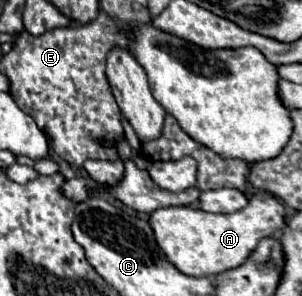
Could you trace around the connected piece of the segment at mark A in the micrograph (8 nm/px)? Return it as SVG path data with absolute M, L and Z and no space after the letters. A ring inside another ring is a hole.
M253 194L249 204L233 214L211 214L191 206L161 208L149 216L157 246L165 258L187 276L215 276L229 268L241 266L255 250L257 242L275 236L285 226L285 208L271 194Z

